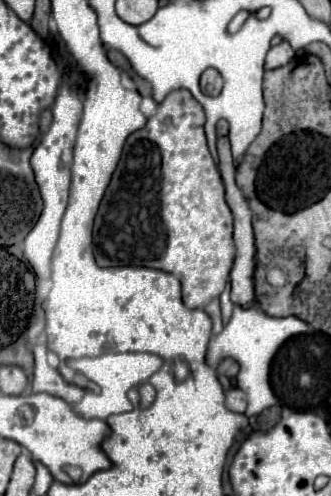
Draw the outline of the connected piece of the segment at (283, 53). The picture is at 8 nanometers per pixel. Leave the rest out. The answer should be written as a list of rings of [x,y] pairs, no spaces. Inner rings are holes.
[[[281,42],[277,46],[273,46],[269,52],[267,52],[267,58],[265,58],[265,70],[273,70],[273,68],[279,68],[279,66],[285,66],[289,64],[293,58],[293,50],[287,42]]]

